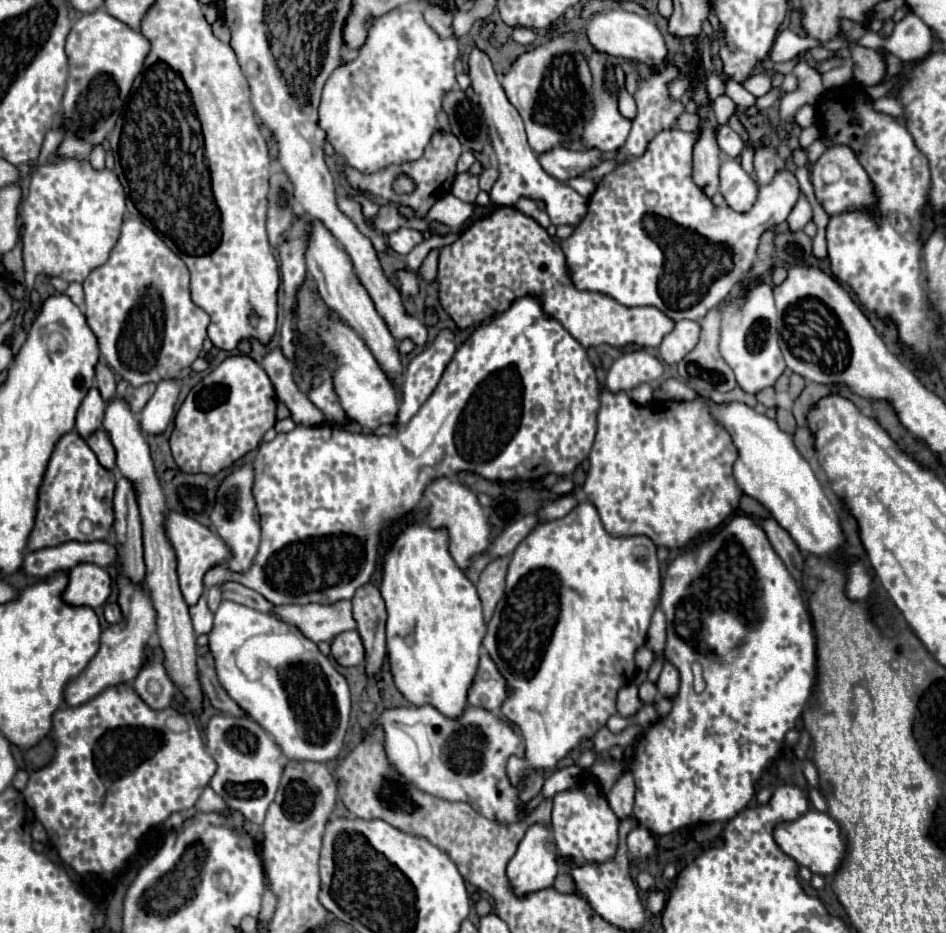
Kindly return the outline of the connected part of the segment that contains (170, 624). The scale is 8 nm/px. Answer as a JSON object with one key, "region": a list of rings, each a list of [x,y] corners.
{"region":[[[113,396],[107,400],[105,416],[103,416],[103,430],[109,434],[111,444],[117,452],[119,474],[133,484],[133,490],[137,494],[137,504],[139,504],[141,524],[143,524],[143,554],[145,554],[145,568],[147,568],[145,582],[147,582],[153,606],[157,610],[157,636],[163,648],[163,654],[165,654],[165,668],[169,676],[173,678],[173,682],[177,682],[177,686],[181,686],[181,692],[187,696],[187,706],[199,712],[201,710],[201,688],[199,688],[197,668],[195,668],[195,630],[191,624],[189,606],[183,600],[183,594],[179,588],[177,556],[165,532],[167,502],[165,502],[165,494],[161,490],[159,478],[155,474],[149,444],[143,436],[143,430],[139,428],[137,416],[131,412],[129,404],[121,396]]]}

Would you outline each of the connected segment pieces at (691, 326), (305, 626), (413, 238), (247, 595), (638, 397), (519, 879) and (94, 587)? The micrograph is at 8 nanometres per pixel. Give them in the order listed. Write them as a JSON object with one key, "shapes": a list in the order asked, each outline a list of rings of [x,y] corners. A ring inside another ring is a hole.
{"shapes":[[[[681,320],[675,324],[675,328],[663,338],[659,346],[659,356],[667,364],[677,364],[699,340],[699,324],[693,320]]],[[[349,600],[337,602],[337,606],[283,604],[273,606],[271,614],[289,626],[295,626],[305,638],[313,642],[329,642],[333,636],[345,630],[355,630]]],[[[399,228],[387,236],[387,244],[391,246],[392,242],[393,246],[395,242],[397,254],[409,254],[417,244],[423,242],[423,234],[419,230],[413,230],[413,228]]],[[[225,582],[223,584],[223,598],[237,602],[237,604],[243,604],[243,606],[249,606],[249,608],[255,608],[259,612],[269,612],[269,606],[273,606],[265,598],[261,598],[261,594],[245,588],[239,582]]],[[[645,384],[645,386],[637,386],[637,390],[631,390],[631,400],[633,400],[635,404],[639,404],[639,406],[649,404],[649,402],[653,400],[653,396],[651,396],[651,386]]],[[[533,824],[527,828],[523,840],[519,842],[517,854],[511,858],[511,862],[507,864],[507,878],[511,880],[513,890],[523,896],[535,890],[543,890],[553,886],[553,880],[557,876],[557,848],[553,842],[553,830],[549,824]]],[[[77,564],[67,576],[69,584],[61,598],[69,606],[99,608],[111,594],[111,576],[97,564]]]]}

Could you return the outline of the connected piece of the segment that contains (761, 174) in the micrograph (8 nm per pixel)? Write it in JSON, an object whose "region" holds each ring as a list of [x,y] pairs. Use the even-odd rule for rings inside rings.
{"region":[[[759,144],[755,146],[755,174],[757,174],[757,182],[759,184],[769,184],[777,172],[777,154],[773,148]]]}

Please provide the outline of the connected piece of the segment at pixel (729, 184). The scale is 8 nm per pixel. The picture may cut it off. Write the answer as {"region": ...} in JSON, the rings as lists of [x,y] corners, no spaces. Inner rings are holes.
{"region":[[[731,158],[721,164],[719,178],[721,178],[719,192],[723,194],[729,208],[733,208],[741,214],[749,212],[759,196],[757,182],[741,168],[741,164],[737,160],[731,160]]]}

